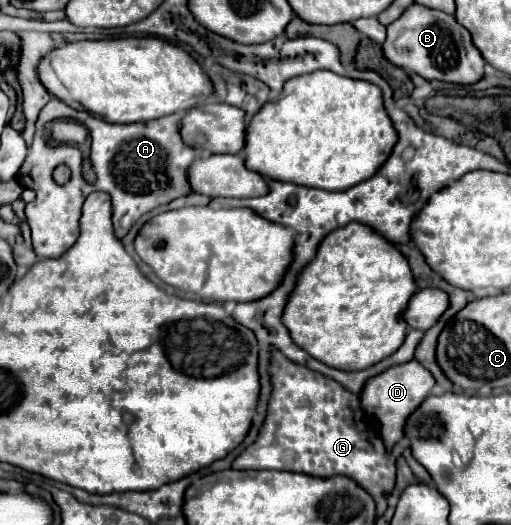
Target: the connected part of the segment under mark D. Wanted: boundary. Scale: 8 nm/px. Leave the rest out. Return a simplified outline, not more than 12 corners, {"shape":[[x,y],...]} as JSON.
{"shape":[[422,362],[388,368],[360,396],[388,452],[436,380]]}

